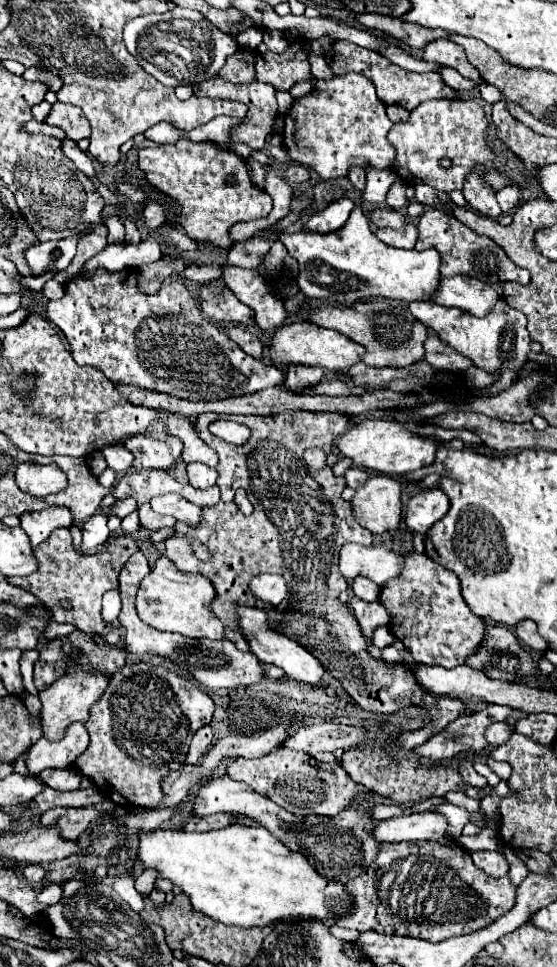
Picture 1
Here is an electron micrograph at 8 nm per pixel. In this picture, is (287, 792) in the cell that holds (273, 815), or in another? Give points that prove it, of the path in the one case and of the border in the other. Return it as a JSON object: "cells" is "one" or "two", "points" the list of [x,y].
{"cells":"two","points":[[232,778],[234,781],[247,783],[254,791],[264,795],[264,797],[268,797],[276,805],[293,813],[295,816],[305,816],[307,814]]}

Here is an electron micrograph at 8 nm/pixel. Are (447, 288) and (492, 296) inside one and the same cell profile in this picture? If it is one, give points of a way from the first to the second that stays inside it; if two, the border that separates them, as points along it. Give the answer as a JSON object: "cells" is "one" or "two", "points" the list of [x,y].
{"cells":"one","points":[[456,300],[490,299]]}

